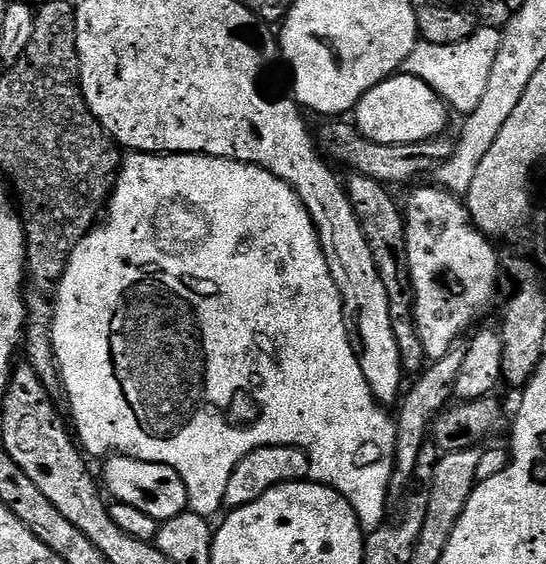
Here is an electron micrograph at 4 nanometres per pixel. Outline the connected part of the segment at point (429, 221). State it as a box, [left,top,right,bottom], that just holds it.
[405,185,501,360]

